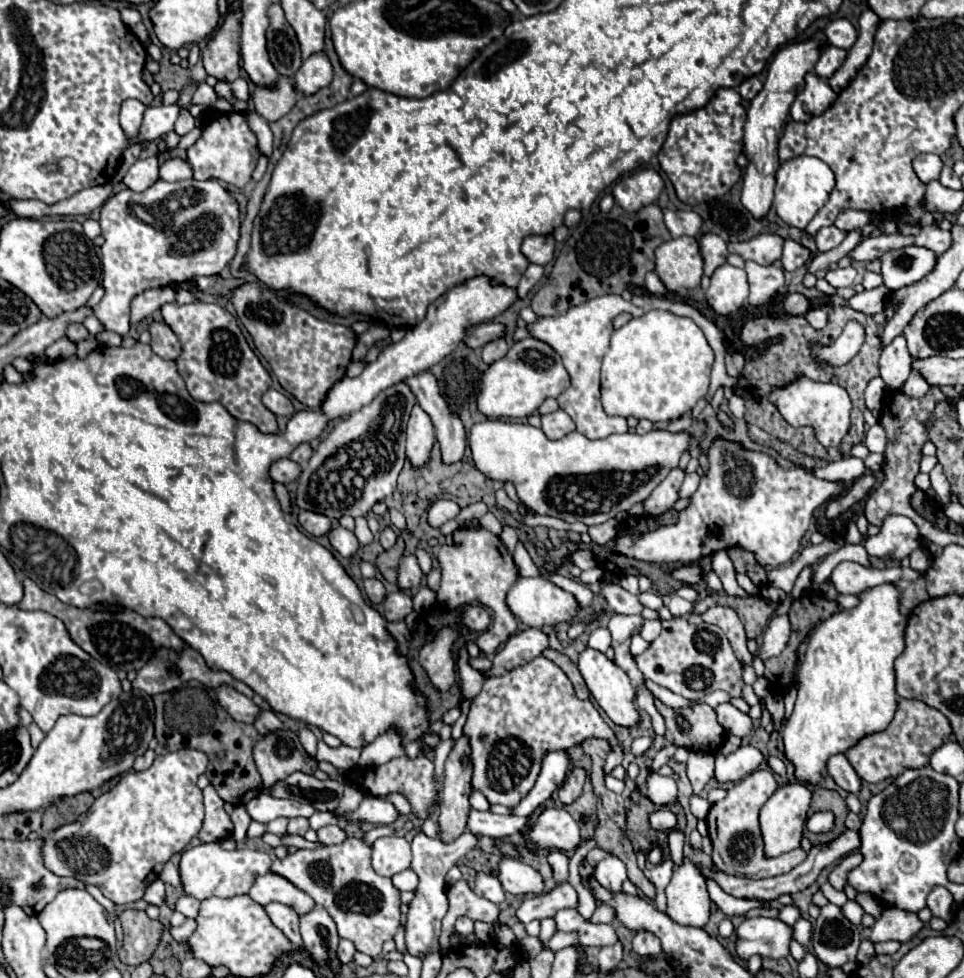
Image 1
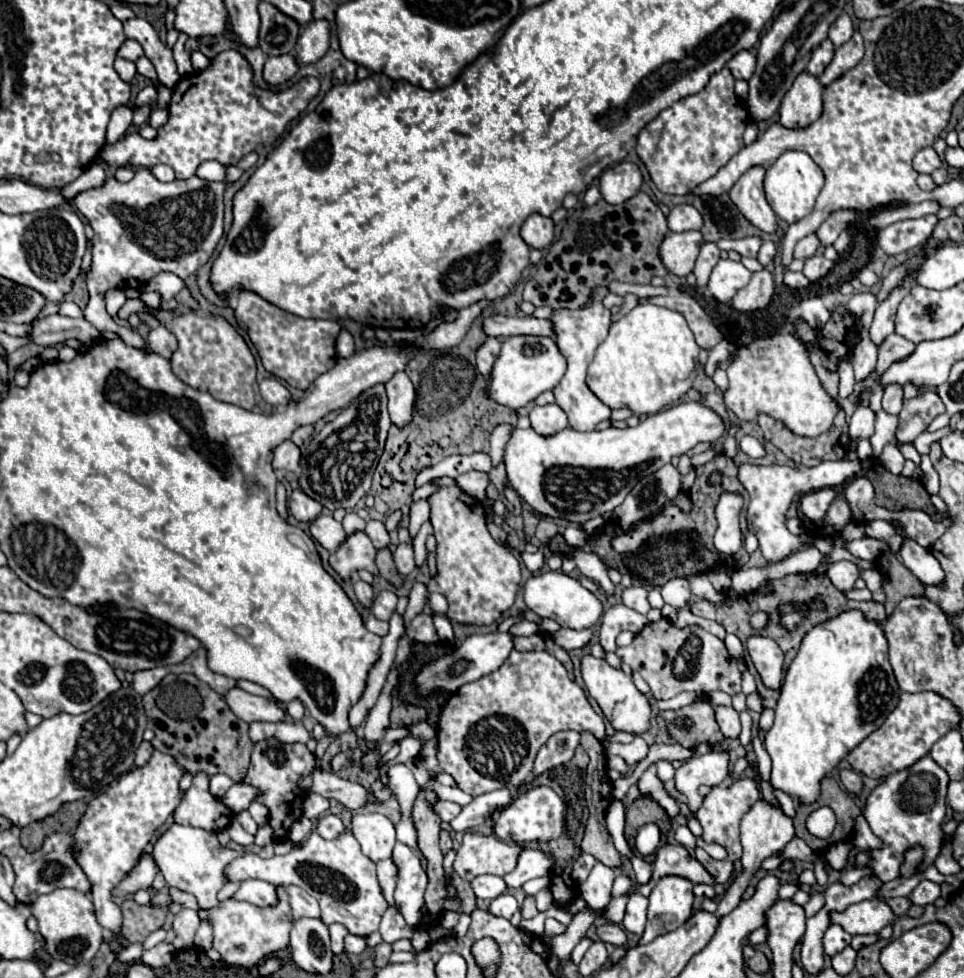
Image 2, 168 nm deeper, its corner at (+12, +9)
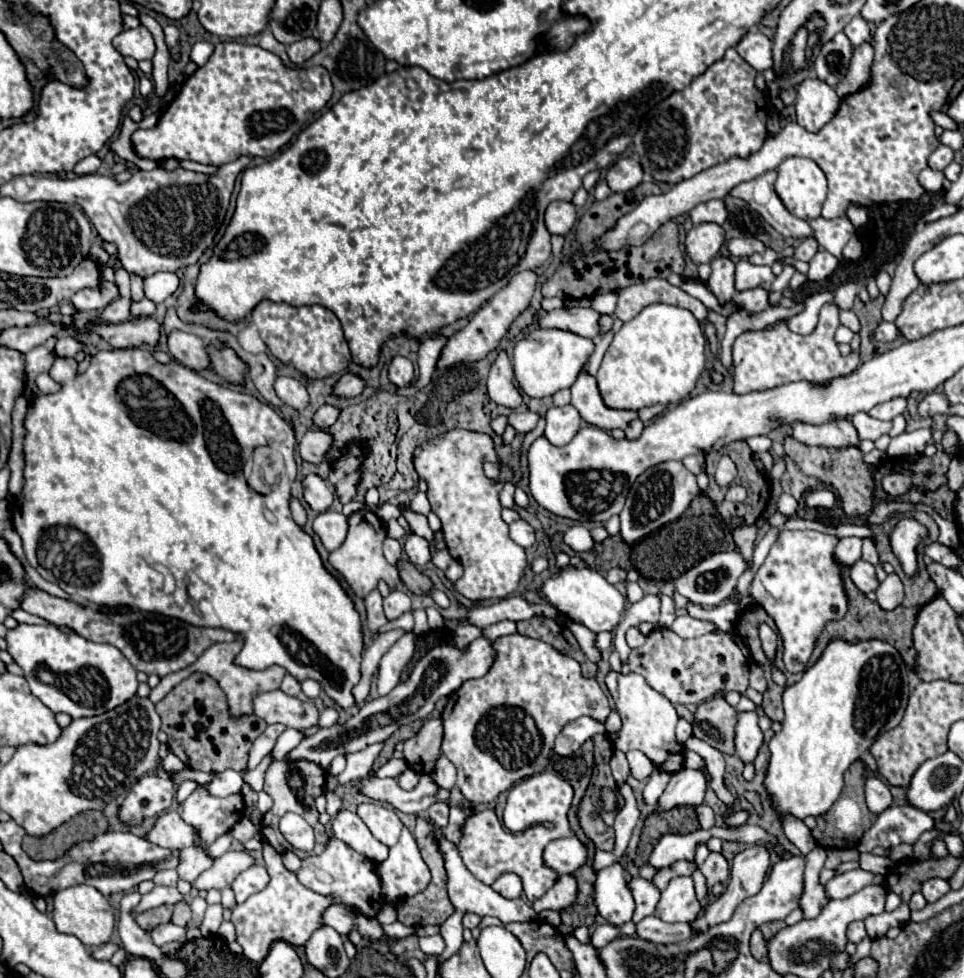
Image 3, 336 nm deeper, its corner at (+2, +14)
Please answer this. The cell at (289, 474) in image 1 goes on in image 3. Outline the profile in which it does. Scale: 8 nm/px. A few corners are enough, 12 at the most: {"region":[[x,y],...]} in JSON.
{"region":[[307,430],[299,438],[305,462],[323,462],[331,436],[323,430]]}

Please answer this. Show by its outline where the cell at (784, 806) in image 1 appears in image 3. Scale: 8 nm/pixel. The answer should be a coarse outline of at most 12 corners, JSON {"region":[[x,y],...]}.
{"region":[[769,850],[737,854],[725,892],[691,922],[693,934],[729,922],[761,890]]}

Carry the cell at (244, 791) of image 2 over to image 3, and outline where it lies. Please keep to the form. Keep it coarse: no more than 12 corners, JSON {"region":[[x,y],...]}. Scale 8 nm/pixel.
{"region":[[225,770],[205,788],[209,794],[225,798],[239,794],[243,776]]}

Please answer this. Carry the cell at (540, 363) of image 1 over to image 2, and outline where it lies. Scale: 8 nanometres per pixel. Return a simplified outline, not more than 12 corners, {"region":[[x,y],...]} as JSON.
{"region":[[507,337],[489,397],[519,409],[553,391],[567,361],[551,337]]}

